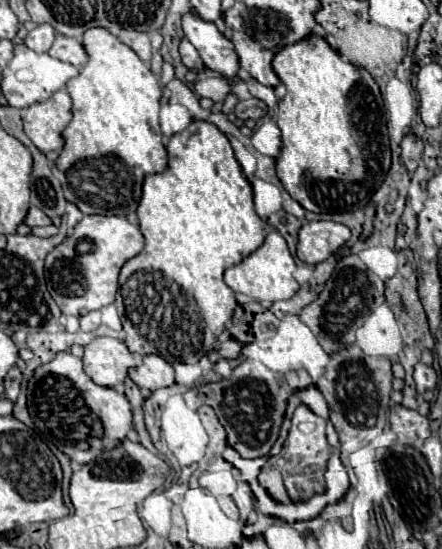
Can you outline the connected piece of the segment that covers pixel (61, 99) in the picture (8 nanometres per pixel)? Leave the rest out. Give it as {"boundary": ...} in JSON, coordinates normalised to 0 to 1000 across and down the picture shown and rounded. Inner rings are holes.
{"boundary":[[[129,166],[115,180],[79,188],[48,202],[57,242],[97,279],[143,271],[143,235],[161,220],[161,177]]]}

